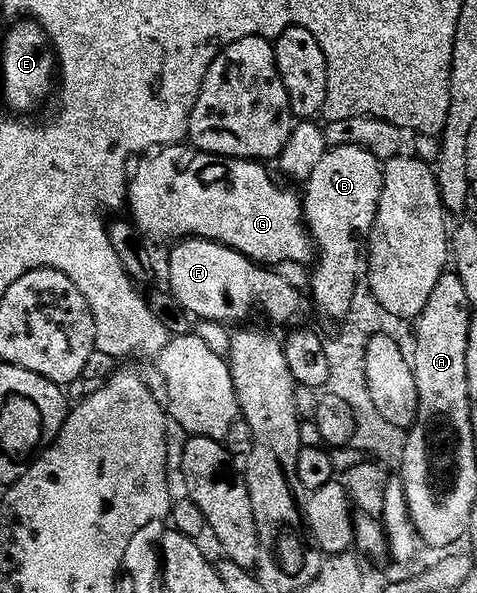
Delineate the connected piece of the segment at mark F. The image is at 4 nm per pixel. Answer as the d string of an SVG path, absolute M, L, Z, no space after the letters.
M187 238L177 245L178 248L170 256L170 288L173 299L178 299L188 311L202 320L215 320L218 324L237 325L238 318L244 322L257 308L263 308L270 320L278 324L286 324L302 308L303 293L291 286L289 279L282 276L281 271L271 270L269 267L255 264L244 254L240 254L231 248L225 248L222 244L213 244L210 240Z

